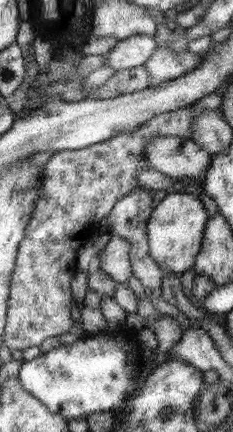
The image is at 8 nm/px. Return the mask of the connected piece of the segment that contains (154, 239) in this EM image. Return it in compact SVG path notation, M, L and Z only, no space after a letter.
M170 192L154 206L149 222L150 254L166 274L181 276L194 267L200 243L205 236L204 225L208 225L208 211L196 199L196 195L184 192Z

